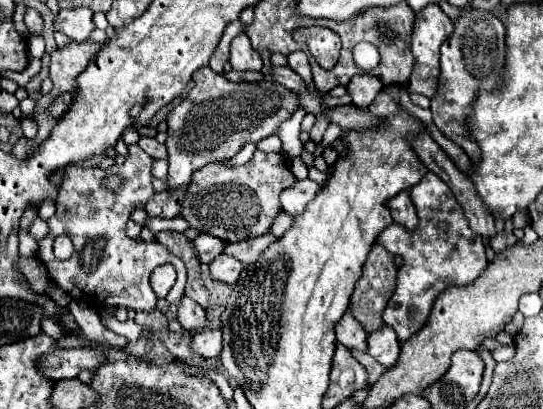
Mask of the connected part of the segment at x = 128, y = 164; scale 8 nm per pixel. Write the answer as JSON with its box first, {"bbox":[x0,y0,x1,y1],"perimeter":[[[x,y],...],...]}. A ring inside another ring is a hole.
{"bbox":[38,144,186,312],"perimeter":[[[138,144],[128,146],[130,154],[122,166],[110,170],[100,168],[78,168],[66,166],[62,176],[60,194],[56,200],[56,214],[48,220],[50,234],[38,242],[38,258],[48,268],[50,280],[60,286],[72,300],[84,300],[92,308],[126,306],[136,312],[152,312],[158,296],[150,286],[150,274],[162,264],[176,268],[176,284],[172,288],[172,300],[180,300],[184,294],[186,268],[158,242],[136,242],[126,236],[126,222],[134,208],[142,208],[152,198],[152,156],[148,156]],[[108,176],[122,176],[122,186],[112,192],[102,182]],[[66,234],[74,244],[74,254],[60,262],[52,254],[52,242],[56,236]]]}

